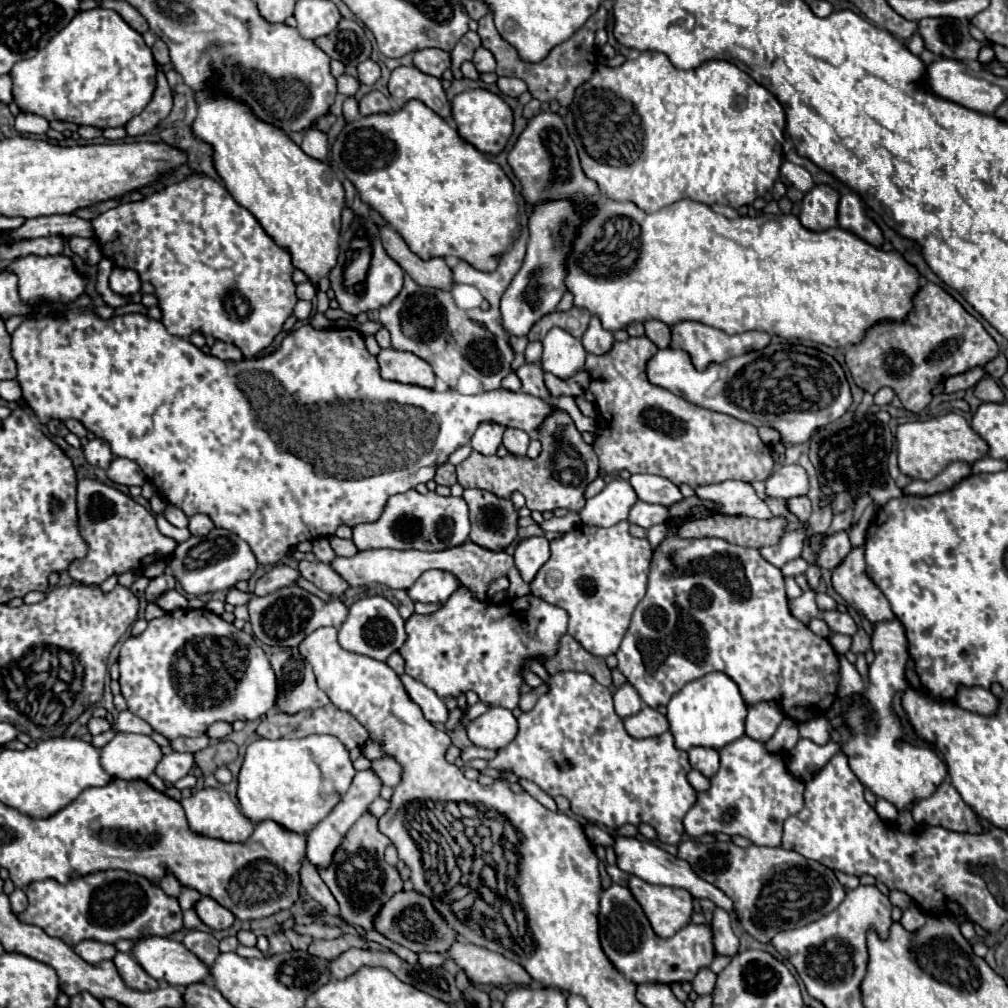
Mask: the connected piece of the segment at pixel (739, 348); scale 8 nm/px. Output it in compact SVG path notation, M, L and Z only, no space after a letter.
M682 321L678 325L672 325L670 329L672 329L672 345L670 347L688 351L692 355L692 363L698 369L708 367L708 363L724 363L732 357L742 355L742 353L764 349L770 343L770 335L764 333L764 331L746 331L746 333L740 333L740 335L728 335L720 329L714 329L710 325L696 323L696 321Z

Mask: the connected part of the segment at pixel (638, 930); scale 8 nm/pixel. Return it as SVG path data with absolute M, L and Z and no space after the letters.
M616 883L610 889L602 891L598 921L600 921L600 943L606 957L618 969L620 975L628 977L636 985L640 983L670 985L692 981L698 969L708 967L716 955L710 925L690 923L669 939L658 937L652 931L642 907L632 897L630 889L620 887Z

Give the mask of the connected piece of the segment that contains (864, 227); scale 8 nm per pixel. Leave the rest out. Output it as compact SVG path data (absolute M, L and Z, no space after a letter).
M848 193L840 197L838 203L838 225L854 235L858 235L860 239L868 241L874 247L882 247L884 237L882 231L878 229L878 225L866 215L866 207L862 203L862 199L856 193Z

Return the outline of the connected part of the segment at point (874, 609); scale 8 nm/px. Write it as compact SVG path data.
M856 547L832 573L834 589L868 621L892 621L896 615L888 599L864 573L864 547Z

